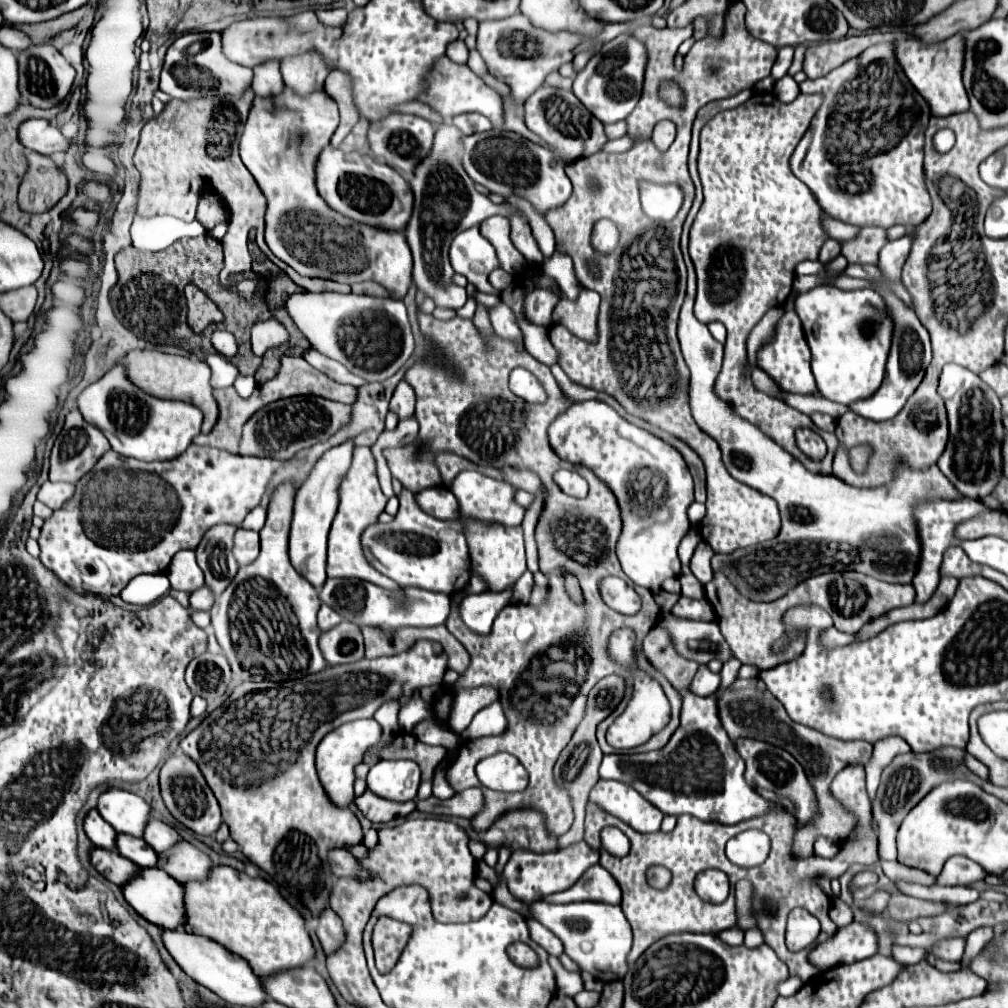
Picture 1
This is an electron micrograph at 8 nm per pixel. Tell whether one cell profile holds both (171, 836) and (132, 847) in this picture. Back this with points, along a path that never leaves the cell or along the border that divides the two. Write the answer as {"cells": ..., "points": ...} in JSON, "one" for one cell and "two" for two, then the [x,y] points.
{"cells":"two","points":[[143,838],[144,842],[146,842],[148,846],[151,846],[157,853]]}

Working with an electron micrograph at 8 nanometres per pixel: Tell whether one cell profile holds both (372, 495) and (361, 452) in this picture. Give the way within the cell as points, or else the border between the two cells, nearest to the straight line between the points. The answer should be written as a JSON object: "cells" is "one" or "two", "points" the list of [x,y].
{"cells":"one","points":[[369,495]]}

